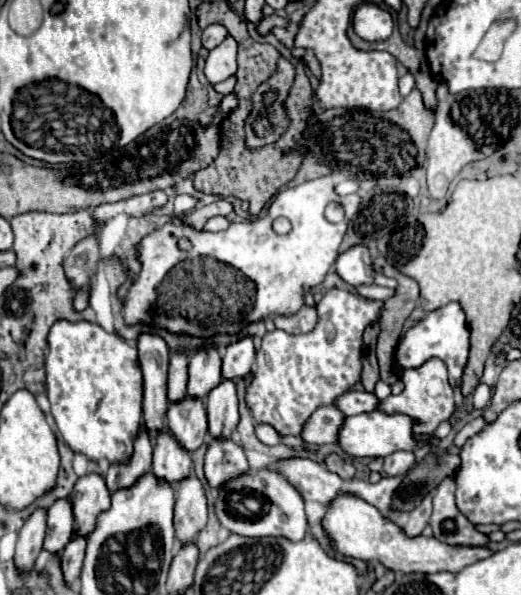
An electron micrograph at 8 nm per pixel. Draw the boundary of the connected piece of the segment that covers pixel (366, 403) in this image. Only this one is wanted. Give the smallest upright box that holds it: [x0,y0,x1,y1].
[337,390,381,416]

